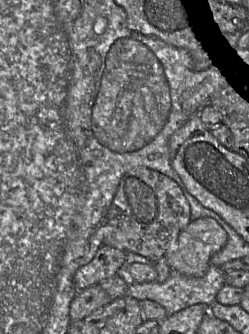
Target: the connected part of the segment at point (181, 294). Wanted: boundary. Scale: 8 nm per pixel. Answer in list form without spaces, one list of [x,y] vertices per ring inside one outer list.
[[[210,263],[202,277],[188,277],[171,269],[166,281],[133,283],[129,285],[127,295],[139,301],[155,301],[164,307],[168,315],[172,315],[196,304],[210,307],[224,285],[225,273],[221,267]]]

